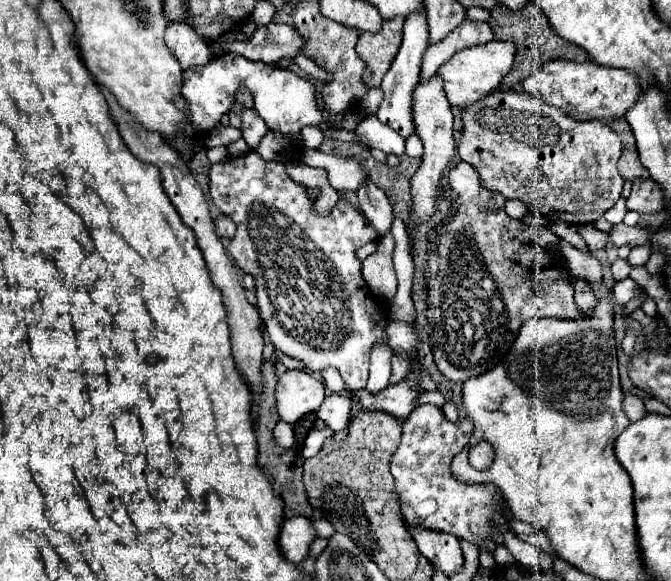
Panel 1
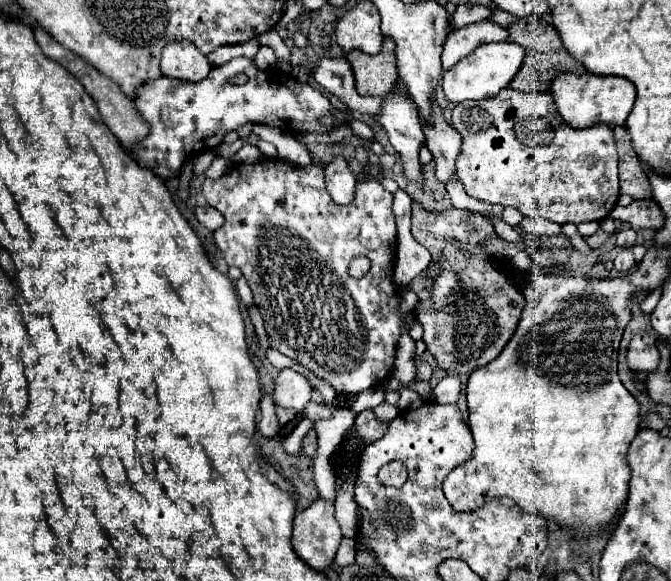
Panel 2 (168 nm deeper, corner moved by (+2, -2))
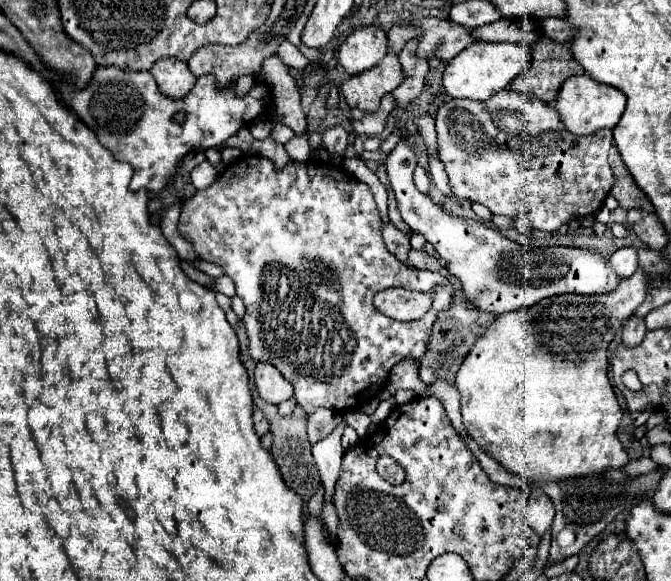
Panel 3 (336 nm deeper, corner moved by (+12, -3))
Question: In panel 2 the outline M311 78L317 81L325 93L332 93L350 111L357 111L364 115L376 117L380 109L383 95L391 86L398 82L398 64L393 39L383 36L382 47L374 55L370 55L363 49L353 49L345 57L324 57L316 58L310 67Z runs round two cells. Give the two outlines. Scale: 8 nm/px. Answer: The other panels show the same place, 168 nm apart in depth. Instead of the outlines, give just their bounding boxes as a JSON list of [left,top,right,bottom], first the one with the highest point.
[[345,36,398,96],[310,55,383,116]]

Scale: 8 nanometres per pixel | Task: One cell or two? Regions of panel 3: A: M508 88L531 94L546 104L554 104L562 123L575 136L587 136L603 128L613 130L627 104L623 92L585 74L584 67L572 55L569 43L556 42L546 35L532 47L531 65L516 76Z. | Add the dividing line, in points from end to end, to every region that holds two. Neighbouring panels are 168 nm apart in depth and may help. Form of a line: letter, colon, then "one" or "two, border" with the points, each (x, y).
A: two, border (584, 73), (569, 77), (559, 87), (554, 103)

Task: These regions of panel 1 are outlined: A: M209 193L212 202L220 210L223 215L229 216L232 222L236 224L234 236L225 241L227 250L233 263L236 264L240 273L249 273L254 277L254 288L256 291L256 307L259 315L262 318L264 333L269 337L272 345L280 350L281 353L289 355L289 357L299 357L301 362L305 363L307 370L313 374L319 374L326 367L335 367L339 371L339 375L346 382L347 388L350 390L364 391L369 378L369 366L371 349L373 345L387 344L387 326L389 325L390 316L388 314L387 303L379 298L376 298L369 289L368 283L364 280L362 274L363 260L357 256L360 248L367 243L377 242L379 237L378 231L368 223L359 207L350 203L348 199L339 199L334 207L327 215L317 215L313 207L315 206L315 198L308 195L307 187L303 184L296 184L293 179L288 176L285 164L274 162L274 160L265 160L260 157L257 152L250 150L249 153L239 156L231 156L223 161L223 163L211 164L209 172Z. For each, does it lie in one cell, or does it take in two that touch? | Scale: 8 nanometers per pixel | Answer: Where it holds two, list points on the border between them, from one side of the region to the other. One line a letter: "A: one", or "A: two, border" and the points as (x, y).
A: one

